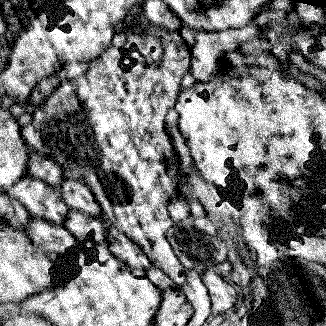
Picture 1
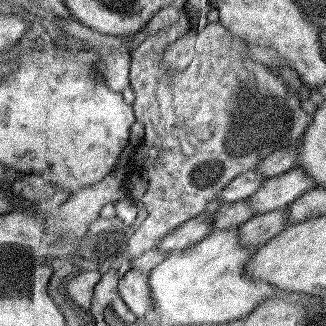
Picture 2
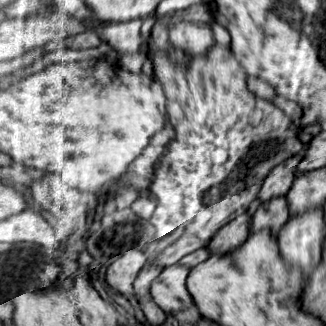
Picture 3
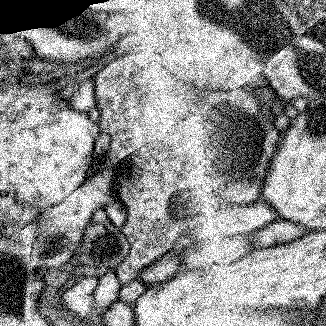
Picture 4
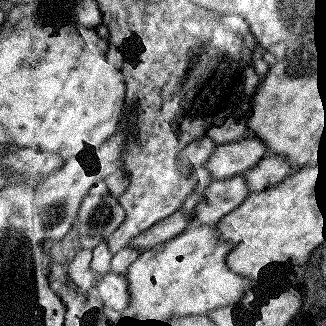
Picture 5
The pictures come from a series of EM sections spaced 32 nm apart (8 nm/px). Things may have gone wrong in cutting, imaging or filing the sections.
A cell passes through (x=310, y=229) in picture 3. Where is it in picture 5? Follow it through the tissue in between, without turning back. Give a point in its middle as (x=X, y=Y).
(x=223, y=196)

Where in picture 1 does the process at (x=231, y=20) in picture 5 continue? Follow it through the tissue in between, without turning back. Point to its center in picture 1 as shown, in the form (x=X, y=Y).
(x=72, y=70)

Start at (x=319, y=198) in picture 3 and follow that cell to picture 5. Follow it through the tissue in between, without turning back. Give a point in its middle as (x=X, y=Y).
(x=230, y=160)

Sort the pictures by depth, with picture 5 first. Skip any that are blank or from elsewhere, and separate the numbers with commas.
5, 4, 2, 1, 3

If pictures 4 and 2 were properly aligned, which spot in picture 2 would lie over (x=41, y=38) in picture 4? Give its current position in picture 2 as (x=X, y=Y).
(x=74, y=0)

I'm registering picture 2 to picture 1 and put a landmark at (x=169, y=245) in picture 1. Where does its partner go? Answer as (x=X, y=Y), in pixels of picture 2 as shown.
(x=144, y=220)

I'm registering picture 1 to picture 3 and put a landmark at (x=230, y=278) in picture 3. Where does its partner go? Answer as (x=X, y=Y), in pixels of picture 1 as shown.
(x=118, y=285)

